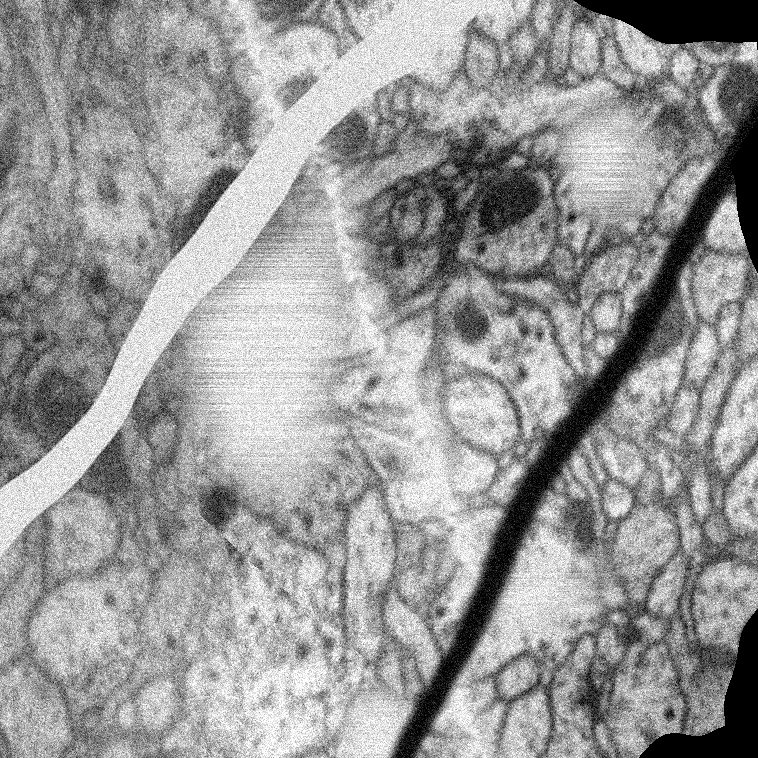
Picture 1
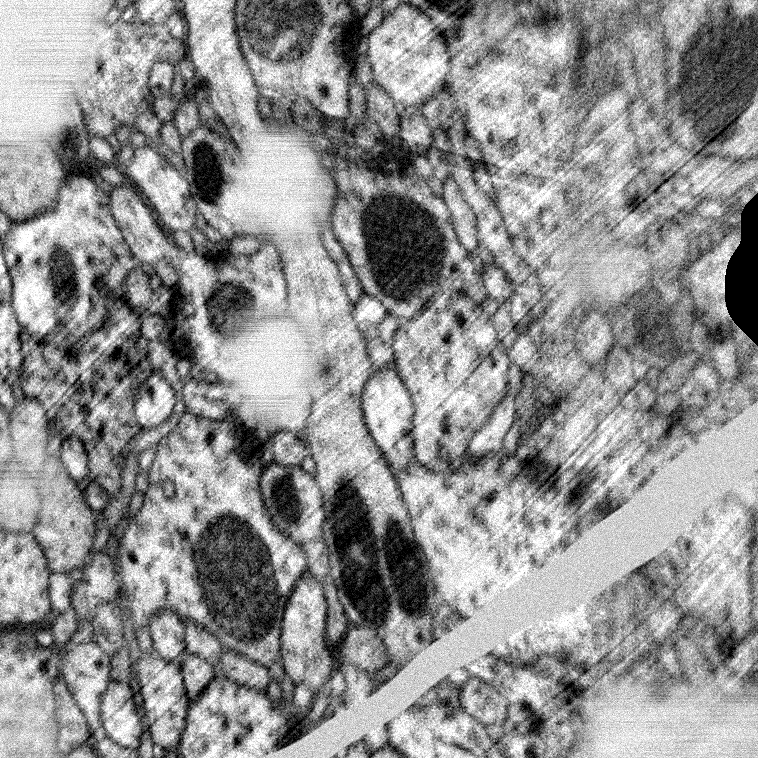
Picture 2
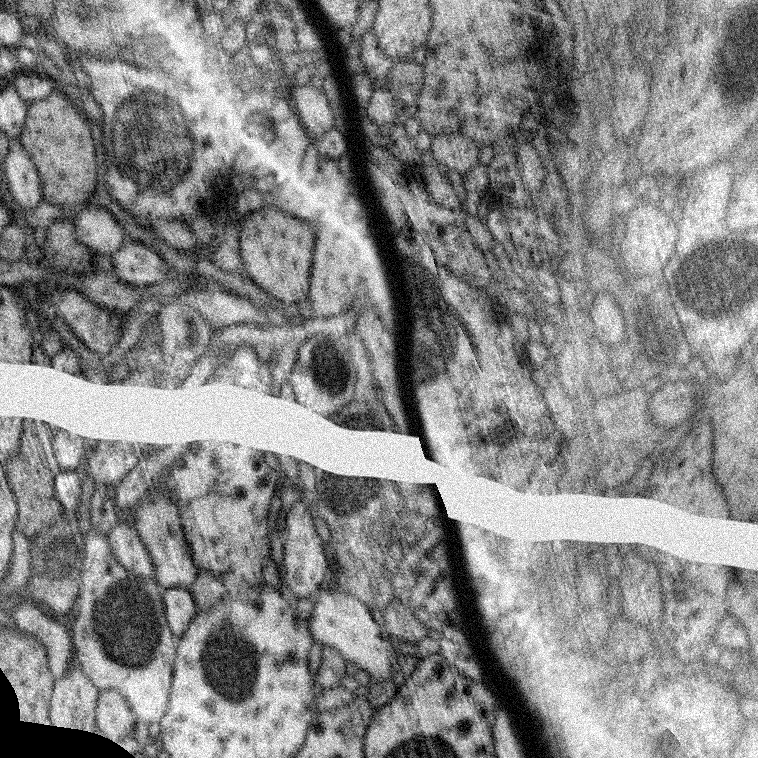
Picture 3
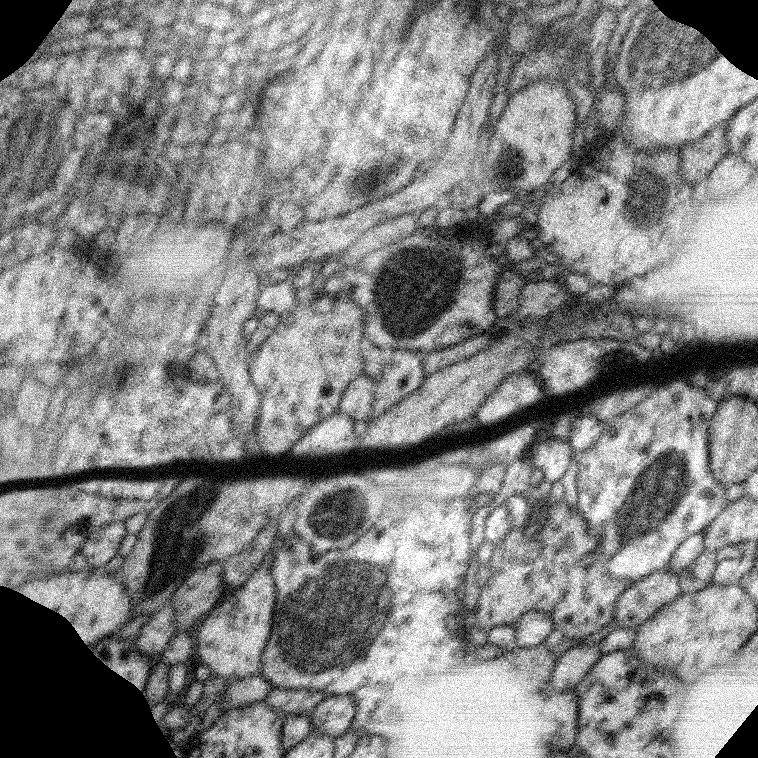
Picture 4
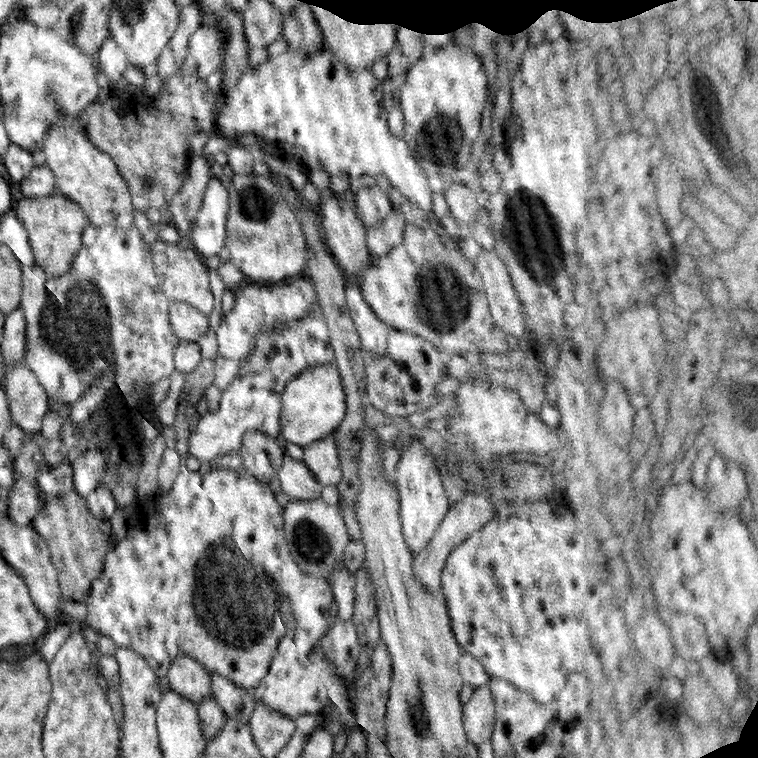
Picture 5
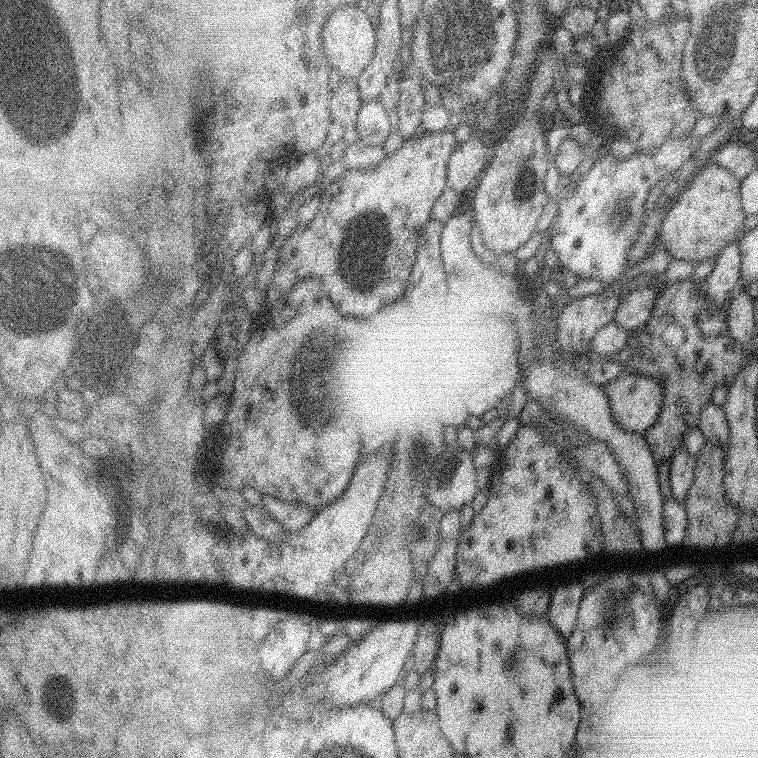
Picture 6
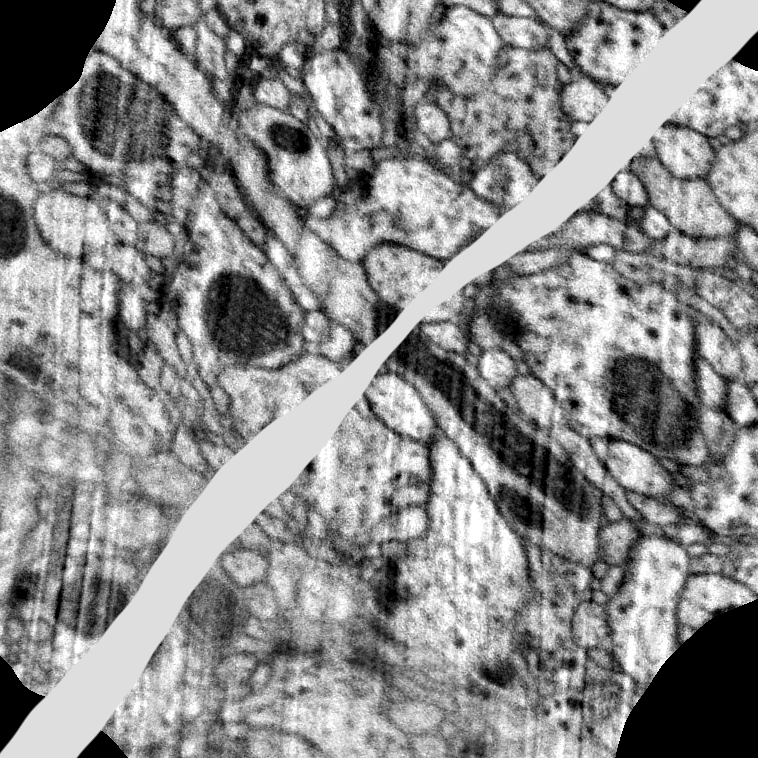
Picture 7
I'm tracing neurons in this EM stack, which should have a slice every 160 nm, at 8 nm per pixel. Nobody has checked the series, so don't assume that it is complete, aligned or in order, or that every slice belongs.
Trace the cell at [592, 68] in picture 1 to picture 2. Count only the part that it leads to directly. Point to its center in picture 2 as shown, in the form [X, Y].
[152, 7]

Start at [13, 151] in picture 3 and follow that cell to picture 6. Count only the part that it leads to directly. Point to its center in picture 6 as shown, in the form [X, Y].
[723, 286]

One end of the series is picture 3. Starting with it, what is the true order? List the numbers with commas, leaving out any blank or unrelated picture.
3, 6, 7, 2, 4, 5, 1

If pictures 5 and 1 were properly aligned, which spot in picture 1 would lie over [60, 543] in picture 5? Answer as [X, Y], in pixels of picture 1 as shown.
[664, 533]

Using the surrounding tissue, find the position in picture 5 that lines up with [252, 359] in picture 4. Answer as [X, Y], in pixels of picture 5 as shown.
[519, 439]

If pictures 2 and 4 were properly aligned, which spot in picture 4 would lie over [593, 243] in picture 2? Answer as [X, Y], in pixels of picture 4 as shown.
[281, 156]

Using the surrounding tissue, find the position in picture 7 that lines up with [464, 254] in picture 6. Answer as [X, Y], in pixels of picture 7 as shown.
[299, 226]

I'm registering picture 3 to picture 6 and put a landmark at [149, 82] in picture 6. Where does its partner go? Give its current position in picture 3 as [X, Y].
[617, 82]

